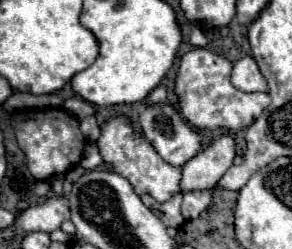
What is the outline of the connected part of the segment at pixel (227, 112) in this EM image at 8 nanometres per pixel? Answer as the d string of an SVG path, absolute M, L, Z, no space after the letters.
M194 48L182 56L180 72L176 78L176 94L178 94L178 108L180 114L190 122L194 128L230 128L242 130L248 128L262 110L270 104L266 92L242 92L232 86L230 82L230 68L232 64L206 48Z

